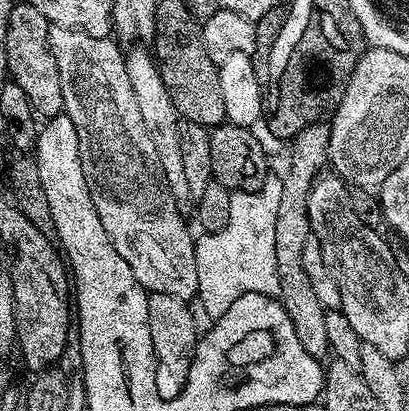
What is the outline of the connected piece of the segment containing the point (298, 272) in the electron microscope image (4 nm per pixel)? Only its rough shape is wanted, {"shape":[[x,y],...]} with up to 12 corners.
{"shape":[[323,120],[293,139],[275,229],[277,297],[297,340],[329,354],[327,311],[305,272],[307,197],[328,165]]}

